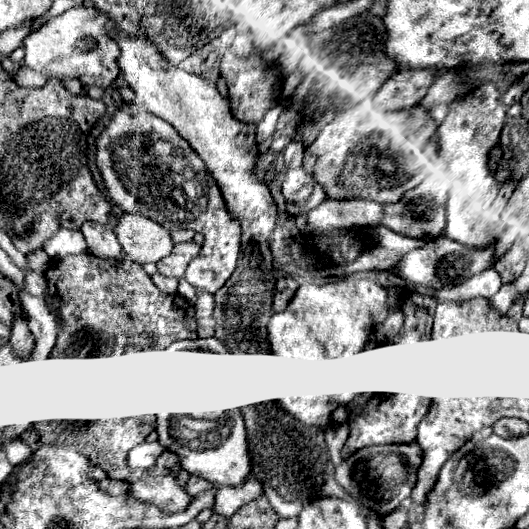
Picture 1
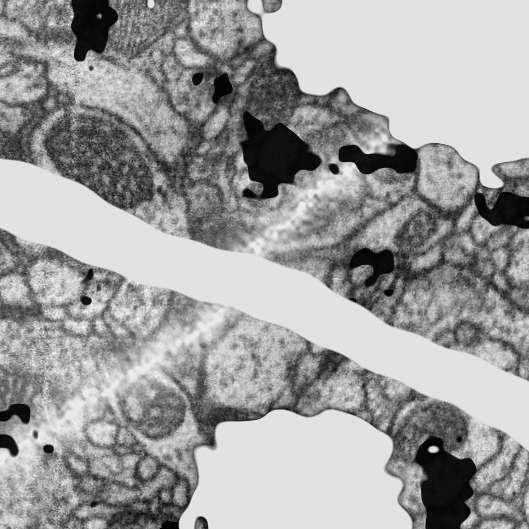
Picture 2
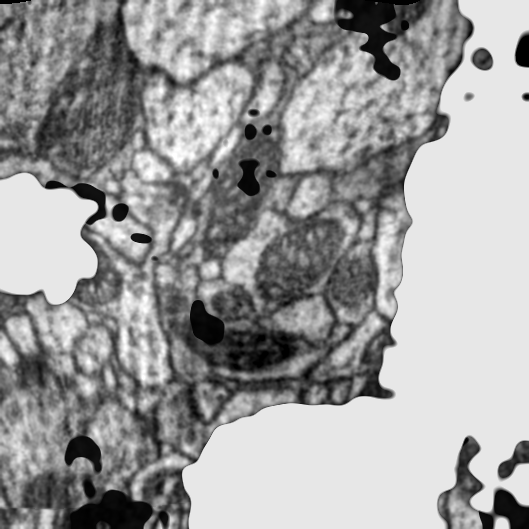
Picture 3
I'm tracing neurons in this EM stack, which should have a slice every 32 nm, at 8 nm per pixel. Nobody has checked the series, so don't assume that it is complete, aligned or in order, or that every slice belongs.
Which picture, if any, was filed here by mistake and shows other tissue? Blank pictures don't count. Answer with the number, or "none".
none

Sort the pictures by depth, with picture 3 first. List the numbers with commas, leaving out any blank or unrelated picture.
3, 2, 1

